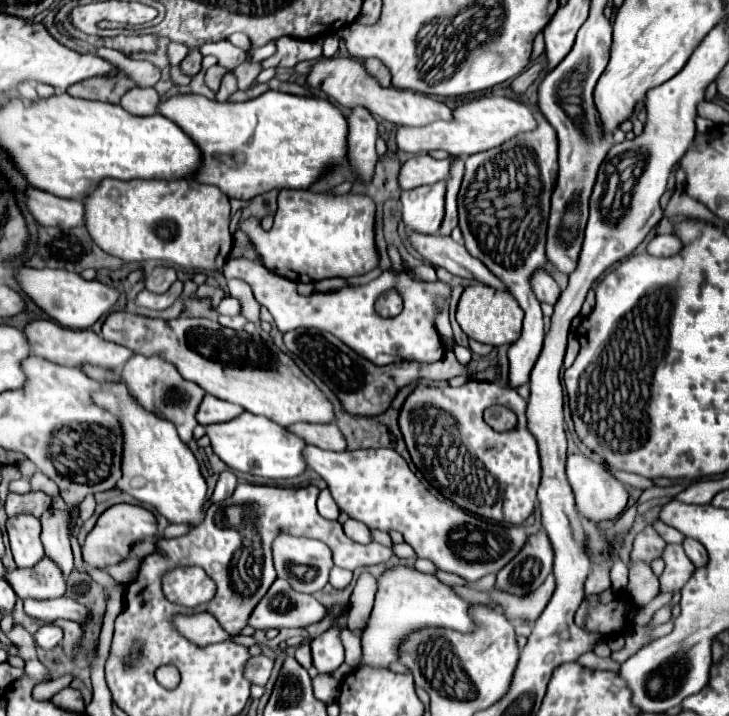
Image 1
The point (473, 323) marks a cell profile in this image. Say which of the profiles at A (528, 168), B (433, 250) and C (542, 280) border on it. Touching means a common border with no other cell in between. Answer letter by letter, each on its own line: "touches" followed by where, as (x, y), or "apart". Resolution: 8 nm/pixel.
A: touches (523, 316)
B: touches (489, 285)
C: apart

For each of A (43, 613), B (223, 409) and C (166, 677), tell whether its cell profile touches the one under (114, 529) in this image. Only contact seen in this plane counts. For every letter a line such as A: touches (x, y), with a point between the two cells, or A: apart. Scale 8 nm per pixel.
A: apart
B: apart
C: apart

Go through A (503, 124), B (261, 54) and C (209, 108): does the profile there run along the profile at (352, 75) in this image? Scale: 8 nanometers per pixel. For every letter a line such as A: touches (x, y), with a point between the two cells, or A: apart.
A: touches (429, 123)
B: apart
C: touches (332, 100)

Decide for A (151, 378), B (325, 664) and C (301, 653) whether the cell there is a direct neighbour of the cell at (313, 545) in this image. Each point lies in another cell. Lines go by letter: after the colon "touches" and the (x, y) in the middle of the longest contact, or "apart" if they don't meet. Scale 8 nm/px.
A: apart
B: apart
C: apart

